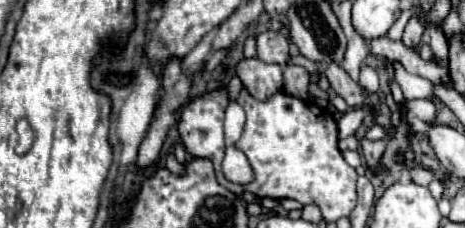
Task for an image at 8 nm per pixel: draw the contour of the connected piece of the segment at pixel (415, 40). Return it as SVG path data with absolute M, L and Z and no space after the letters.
M413 17L407 27L405 27L405 33L403 33L403 43L405 47L419 47L421 45L421 37L423 37L423 25L419 23L417 17Z

